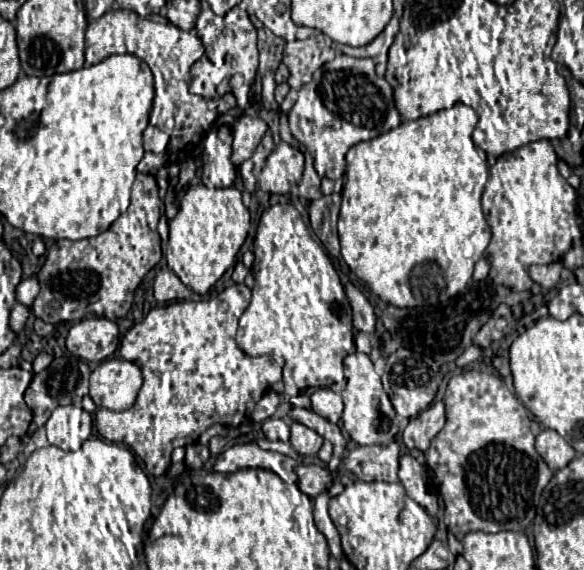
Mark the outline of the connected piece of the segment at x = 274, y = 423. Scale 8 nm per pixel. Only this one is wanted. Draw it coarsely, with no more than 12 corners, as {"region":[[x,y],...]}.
{"region":[[279,418],[261,424],[269,440],[289,442],[289,424]]}

